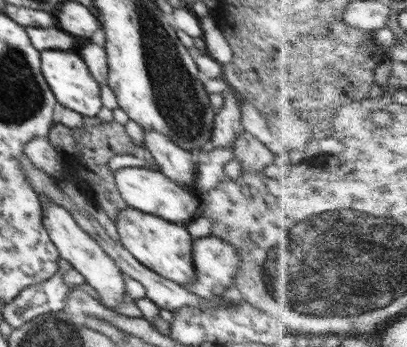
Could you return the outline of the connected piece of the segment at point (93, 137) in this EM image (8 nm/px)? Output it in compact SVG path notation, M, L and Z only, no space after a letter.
M96 116L84 117L82 125L71 131L73 137L79 139L80 147L76 147L76 151L73 151L72 155L58 151L63 175L57 178L57 183L59 187L64 186L65 182L73 183L93 204L101 207L101 211L105 211L105 215L110 216L111 220L116 222L118 213L127 209L128 205L117 191L114 173L108 167L109 162L117 155L136 155L140 154L141 150L129 137L123 123L117 123L115 120L101 121Z

